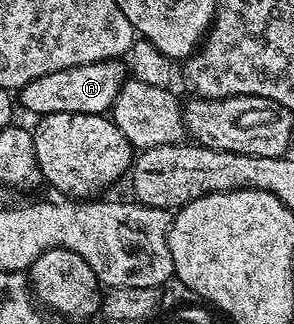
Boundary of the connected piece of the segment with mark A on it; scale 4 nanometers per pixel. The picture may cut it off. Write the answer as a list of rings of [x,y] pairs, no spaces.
[[[108,58],[104,62],[78,64],[74,68],[62,68],[62,72],[50,72],[30,84],[20,87],[18,102],[35,116],[45,114],[102,114],[107,115],[116,103],[118,92],[126,81],[126,66],[123,61]]]

